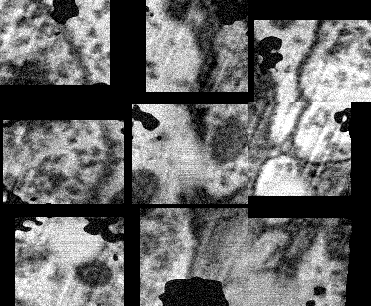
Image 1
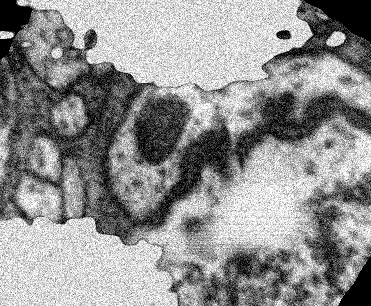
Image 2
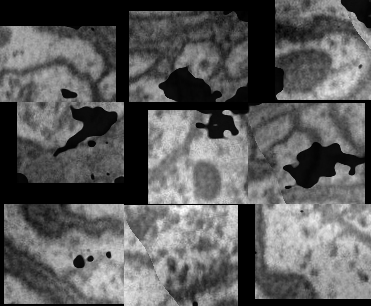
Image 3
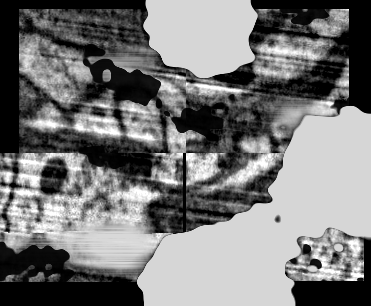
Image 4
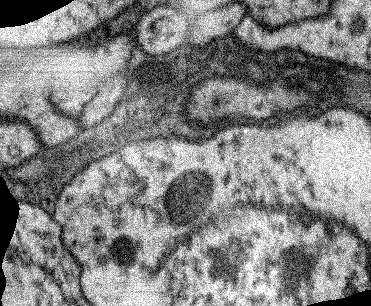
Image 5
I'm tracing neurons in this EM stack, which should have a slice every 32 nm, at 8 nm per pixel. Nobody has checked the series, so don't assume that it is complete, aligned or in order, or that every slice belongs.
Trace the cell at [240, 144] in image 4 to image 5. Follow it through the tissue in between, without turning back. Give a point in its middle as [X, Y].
[215, 23]

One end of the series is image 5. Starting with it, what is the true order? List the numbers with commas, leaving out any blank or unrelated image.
5, 1, 3, 2, 4

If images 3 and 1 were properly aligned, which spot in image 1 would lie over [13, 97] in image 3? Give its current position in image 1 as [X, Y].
[342, 36]

